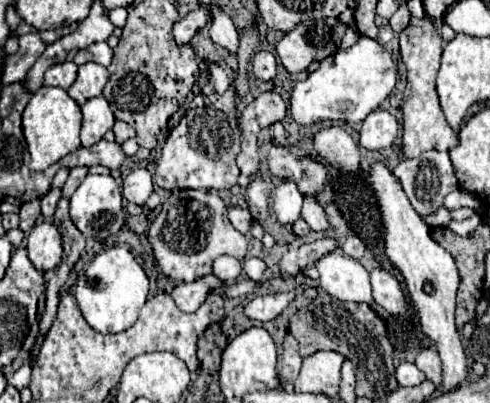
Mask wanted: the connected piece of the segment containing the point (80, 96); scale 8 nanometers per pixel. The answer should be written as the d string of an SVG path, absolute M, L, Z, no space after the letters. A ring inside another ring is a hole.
M90 62L82 64L78 68L78 78L68 88L68 94L78 104L84 104L88 98L102 94L102 88L104 88L104 84L106 84L108 78L110 78L108 68L104 68L100 64L90 64Z

